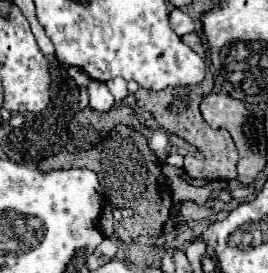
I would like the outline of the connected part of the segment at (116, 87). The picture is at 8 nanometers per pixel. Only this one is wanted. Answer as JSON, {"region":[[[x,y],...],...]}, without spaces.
{"region":[[[111,78],[111,80],[107,80],[105,84],[107,84],[107,88],[111,90],[111,94],[115,96],[117,104],[121,104],[123,98],[129,94],[129,92],[127,92],[127,82],[125,82],[123,78]]]}

